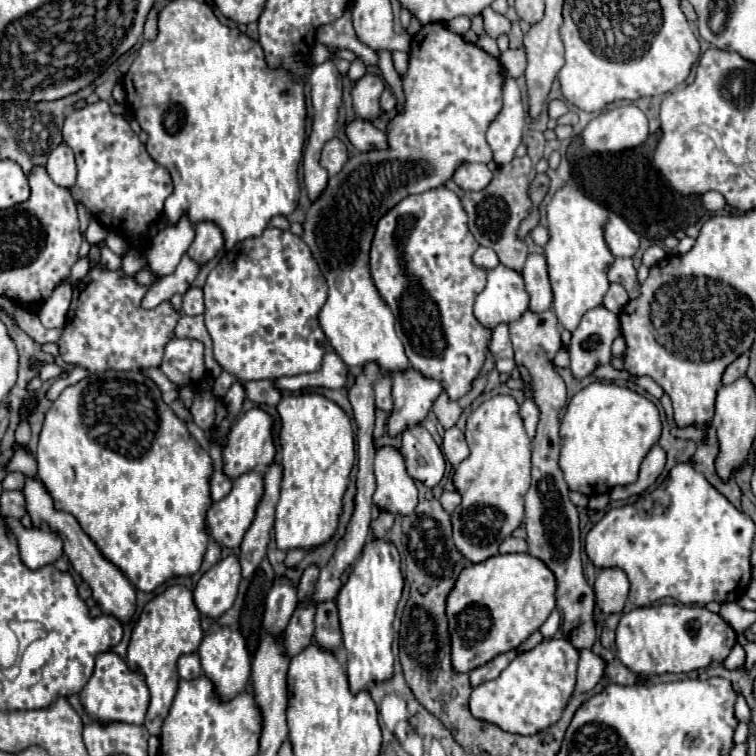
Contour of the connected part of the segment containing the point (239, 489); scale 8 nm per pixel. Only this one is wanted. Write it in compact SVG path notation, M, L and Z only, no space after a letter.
M249 472L239 476L237 480L233 480L233 488L231 492L219 500L213 502L211 508L207 510L207 534L219 544L219 546L227 546L227 548L239 548L245 532L249 530L253 518L255 518L255 508L261 500L263 494L263 478L257 472Z

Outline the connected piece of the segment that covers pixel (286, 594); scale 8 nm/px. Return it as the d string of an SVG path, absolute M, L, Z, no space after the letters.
M277 576L265 602L263 628L271 634L281 634L297 606L295 584L287 576Z

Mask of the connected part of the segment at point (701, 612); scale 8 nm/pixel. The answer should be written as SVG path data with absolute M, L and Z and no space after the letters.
M659 604L635 608L629 614L623 614L615 630L615 648L617 658L635 674L667 674L667 672L693 672L709 666L711 662L721 662L733 644L737 642L735 630L715 612L709 612L705 606L685 606L685 604Z

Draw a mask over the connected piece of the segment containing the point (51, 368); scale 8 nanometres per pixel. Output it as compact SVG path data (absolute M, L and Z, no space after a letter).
M56 363L43 365L39 370L39 377L43 380L49 380L51 378L57 378L67 373L63 368Z

